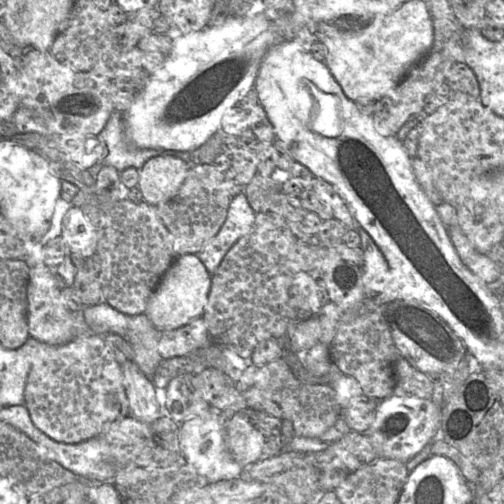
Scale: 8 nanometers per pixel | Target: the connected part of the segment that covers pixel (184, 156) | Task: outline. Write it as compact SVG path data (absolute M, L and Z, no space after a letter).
M113 111L98 137L105 147L105 156L100 163L89 168L94 176L97 175L101 165L113 166L119 172L130 167L140 169L150 158L165 153L190 164L190 152L163 152L134 146L126 135L124 113L118 111Z

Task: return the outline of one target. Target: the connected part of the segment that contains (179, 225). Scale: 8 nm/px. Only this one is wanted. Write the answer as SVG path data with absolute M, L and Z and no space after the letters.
M213 164L191 165L176 194L156 206L157 213L173 238L177 256L197 253L214 236L227 216L231 195L226 189L224 173Z

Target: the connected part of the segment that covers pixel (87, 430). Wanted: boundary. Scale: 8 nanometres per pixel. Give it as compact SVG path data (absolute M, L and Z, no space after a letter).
M98 334L78 335L70 342L49 347L46 353L37 355L27 376L24 406L39 430L57 442L70 444L99 437L110 423L130 415L121 365L103 336Z

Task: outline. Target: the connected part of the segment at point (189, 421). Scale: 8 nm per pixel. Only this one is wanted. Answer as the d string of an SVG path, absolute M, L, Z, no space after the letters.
M217 411L212 417L190 417L180 423L180 449L188 464L203 476L209 484L235 479L244 472L242 467L230 454L225 436L225 422Z

